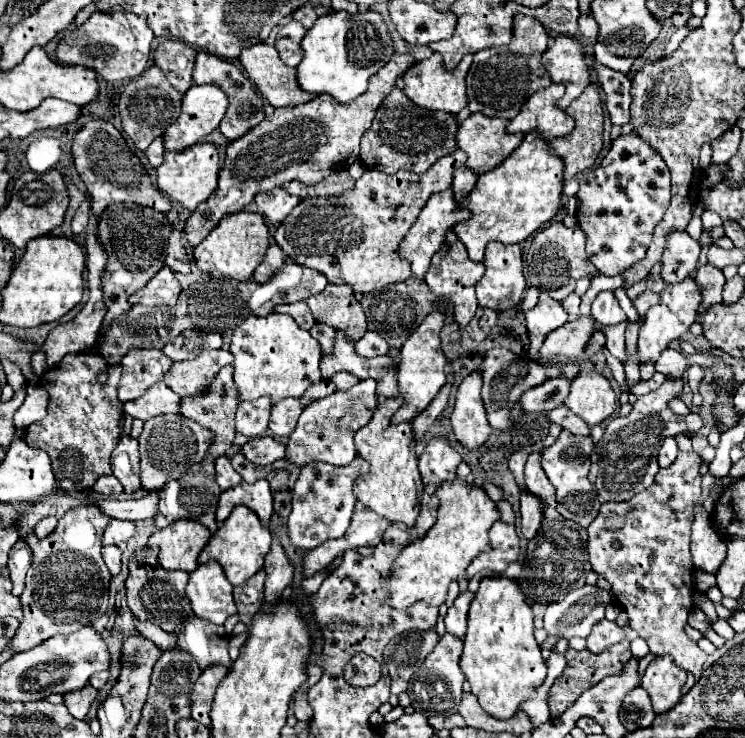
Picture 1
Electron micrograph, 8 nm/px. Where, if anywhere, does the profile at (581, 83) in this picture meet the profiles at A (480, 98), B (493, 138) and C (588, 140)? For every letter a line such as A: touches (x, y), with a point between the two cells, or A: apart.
A: touches (544, 66)
B: apart
C: touches (578, 96)

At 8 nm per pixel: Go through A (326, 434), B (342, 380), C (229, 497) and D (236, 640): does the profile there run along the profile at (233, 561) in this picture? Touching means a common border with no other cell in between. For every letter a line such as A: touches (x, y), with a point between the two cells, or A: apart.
A: apart
B: apart
C: touches (250, 509)
D: apart

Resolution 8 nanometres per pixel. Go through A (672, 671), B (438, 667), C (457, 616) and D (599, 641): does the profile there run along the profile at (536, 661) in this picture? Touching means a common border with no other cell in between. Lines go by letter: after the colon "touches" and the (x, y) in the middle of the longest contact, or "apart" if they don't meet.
A: apart
B: touches (459, 663)
C: touches (467, 617)
D: apart

